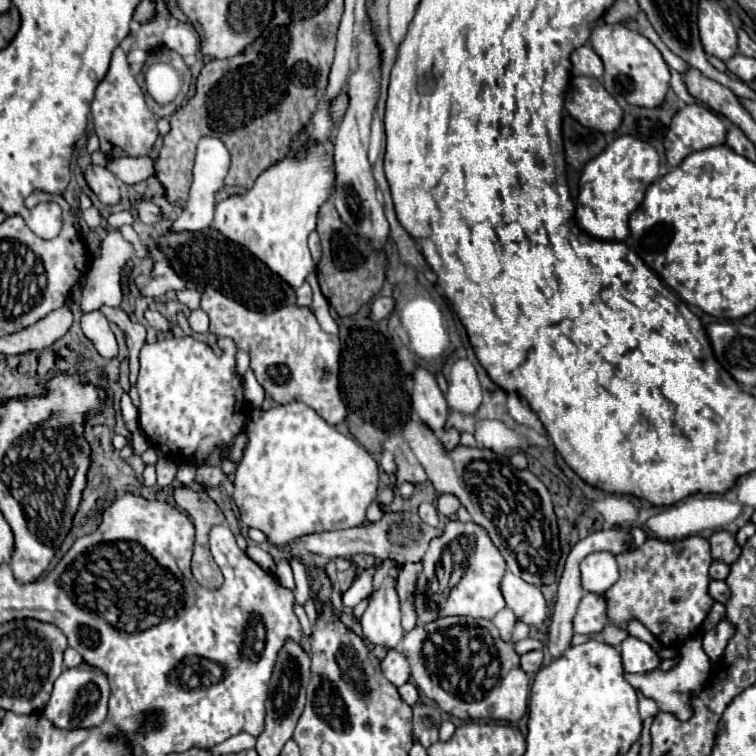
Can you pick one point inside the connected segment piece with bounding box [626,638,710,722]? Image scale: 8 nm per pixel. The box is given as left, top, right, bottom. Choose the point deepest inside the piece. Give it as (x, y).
(672, 690)

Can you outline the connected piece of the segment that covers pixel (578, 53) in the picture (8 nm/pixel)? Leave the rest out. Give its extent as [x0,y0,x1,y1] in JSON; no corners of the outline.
[570,44,602,78]

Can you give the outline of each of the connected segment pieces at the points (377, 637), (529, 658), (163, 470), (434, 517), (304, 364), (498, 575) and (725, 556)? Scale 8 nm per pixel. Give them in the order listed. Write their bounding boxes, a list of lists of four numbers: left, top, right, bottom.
[[360,560,404,650],[520,650,542,676],[156,460,176,486],[418,504,440,528],[200,288,346,424],[416,520,506,622],[710,530,742,564]]

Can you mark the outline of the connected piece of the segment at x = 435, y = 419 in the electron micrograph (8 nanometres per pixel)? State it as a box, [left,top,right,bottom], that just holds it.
[412,366,448,432]

